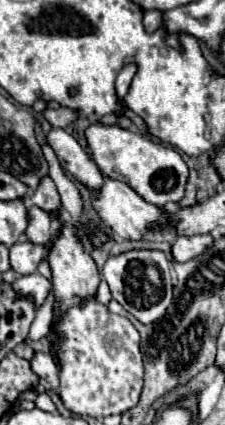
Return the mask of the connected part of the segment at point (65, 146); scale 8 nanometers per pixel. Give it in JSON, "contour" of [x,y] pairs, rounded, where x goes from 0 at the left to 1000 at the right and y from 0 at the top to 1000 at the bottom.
{"contour":[[[227,301],[200,320],[200,334],[244,353],[271,395],[307,414],[360,424],[396,447],[449,438],[458,409],[316,315],[298,315],[280,301]]]}

